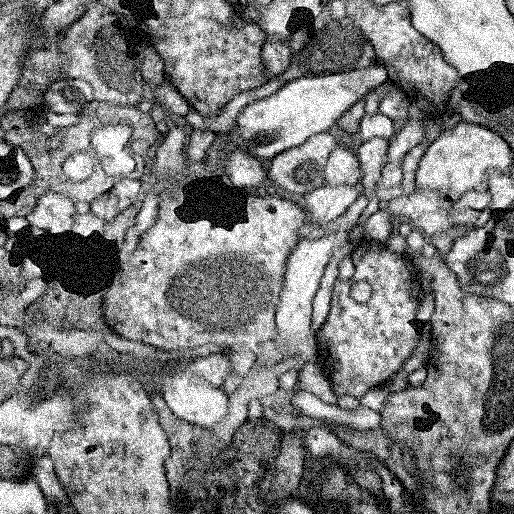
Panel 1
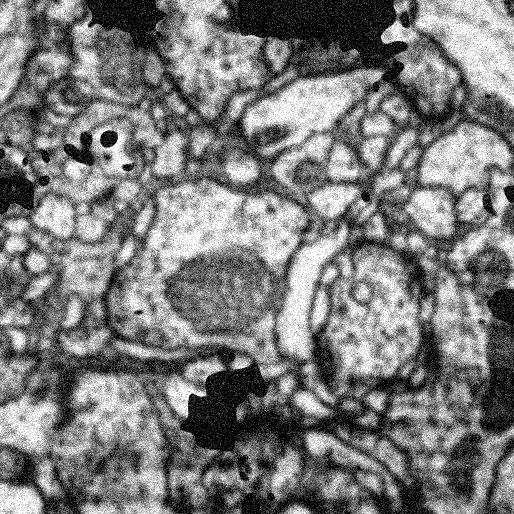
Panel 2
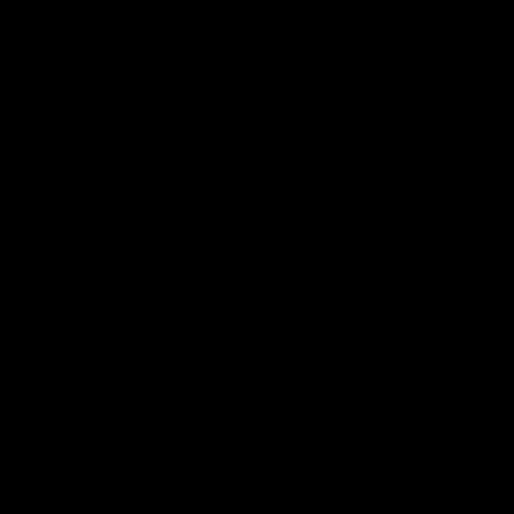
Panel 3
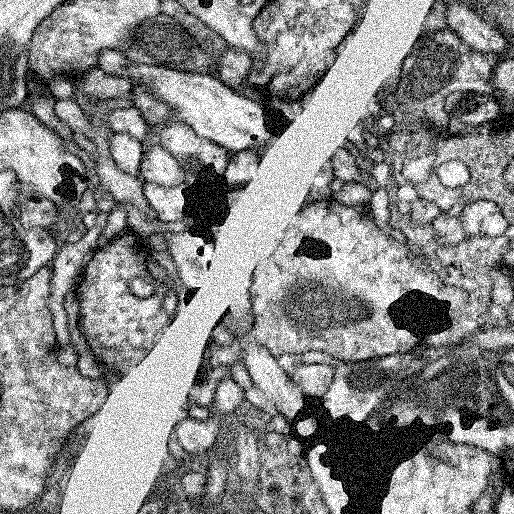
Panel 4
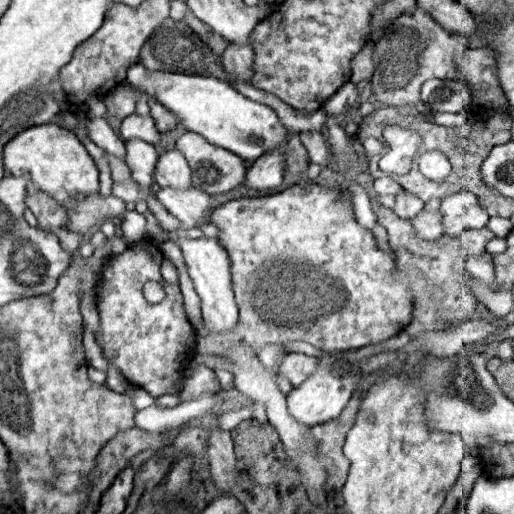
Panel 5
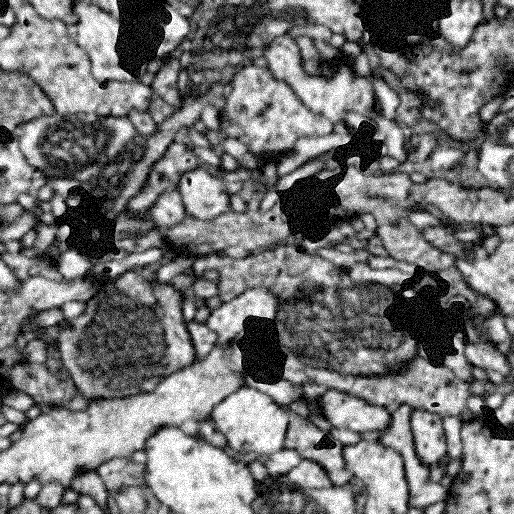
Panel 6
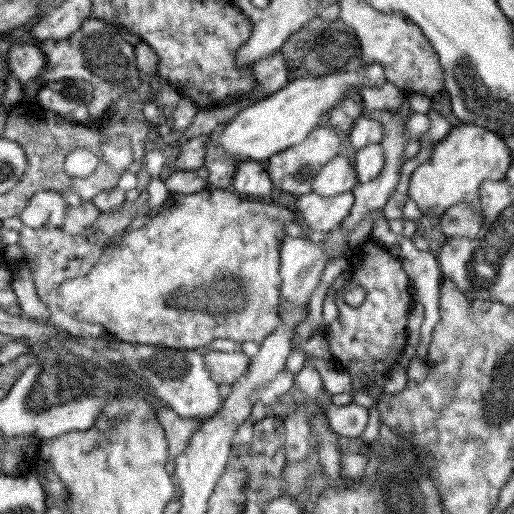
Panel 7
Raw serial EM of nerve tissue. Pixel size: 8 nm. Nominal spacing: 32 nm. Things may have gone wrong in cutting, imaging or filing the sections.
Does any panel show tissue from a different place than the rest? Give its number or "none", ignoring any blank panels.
6

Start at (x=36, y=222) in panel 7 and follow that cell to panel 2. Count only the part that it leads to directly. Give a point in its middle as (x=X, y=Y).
(x=56, y=214)

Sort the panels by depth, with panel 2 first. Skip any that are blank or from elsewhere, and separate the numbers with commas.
2, 1, 5, 4, 7

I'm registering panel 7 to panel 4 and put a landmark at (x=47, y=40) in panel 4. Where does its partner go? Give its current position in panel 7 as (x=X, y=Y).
(x=425, y=61)

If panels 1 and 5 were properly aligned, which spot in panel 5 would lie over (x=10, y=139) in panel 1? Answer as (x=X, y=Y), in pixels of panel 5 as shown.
(x=503, y=139)

